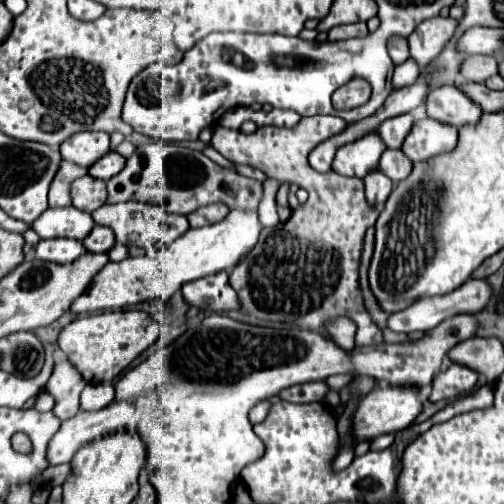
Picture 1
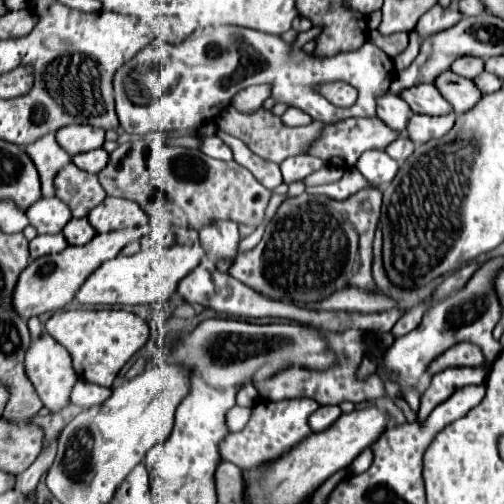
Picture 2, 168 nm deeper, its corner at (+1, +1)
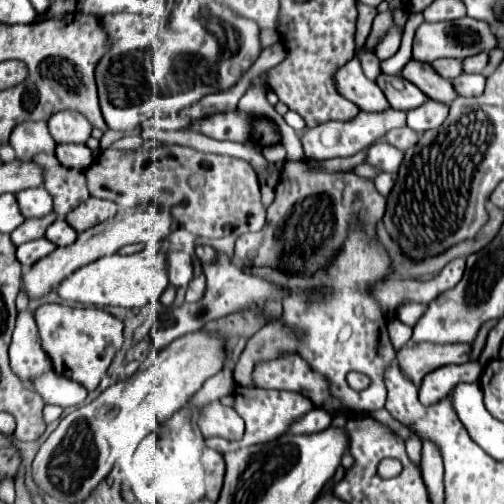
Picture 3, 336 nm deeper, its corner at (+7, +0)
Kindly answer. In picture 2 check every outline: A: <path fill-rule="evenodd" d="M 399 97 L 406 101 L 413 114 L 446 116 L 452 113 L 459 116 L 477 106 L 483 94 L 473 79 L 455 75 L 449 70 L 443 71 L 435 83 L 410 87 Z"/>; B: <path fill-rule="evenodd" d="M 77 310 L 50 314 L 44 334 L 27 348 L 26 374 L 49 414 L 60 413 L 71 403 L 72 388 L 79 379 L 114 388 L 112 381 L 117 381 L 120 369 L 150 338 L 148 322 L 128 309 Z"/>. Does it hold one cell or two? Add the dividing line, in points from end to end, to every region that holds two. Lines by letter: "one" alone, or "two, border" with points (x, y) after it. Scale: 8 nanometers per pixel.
A: two, border (434, 83), (437, 90), (455, 113)
B: two, border (44, 332), (47, 332), (65, 348), (70, 355), (70, 362), (74, 372), (79, 378)

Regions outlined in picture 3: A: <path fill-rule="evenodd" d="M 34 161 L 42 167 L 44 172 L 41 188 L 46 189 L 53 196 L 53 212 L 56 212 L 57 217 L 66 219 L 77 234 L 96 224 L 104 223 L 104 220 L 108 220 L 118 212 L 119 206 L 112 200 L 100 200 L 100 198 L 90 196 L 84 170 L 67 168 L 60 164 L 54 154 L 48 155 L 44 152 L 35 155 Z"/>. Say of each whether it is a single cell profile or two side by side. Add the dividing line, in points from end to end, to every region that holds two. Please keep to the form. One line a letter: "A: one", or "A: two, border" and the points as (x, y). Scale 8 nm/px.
A: two, border (90, 196), (78, 203), (65, 218)

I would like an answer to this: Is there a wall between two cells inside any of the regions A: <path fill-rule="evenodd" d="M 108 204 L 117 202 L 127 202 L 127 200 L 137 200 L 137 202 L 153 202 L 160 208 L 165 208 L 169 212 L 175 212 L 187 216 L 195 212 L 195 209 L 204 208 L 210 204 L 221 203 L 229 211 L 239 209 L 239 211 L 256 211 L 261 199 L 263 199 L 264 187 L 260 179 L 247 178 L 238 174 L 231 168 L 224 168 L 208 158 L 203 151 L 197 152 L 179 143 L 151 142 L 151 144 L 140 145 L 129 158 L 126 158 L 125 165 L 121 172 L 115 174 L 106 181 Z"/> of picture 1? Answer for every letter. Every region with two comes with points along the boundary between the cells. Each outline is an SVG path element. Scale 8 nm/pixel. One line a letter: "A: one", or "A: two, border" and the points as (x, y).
A: one

